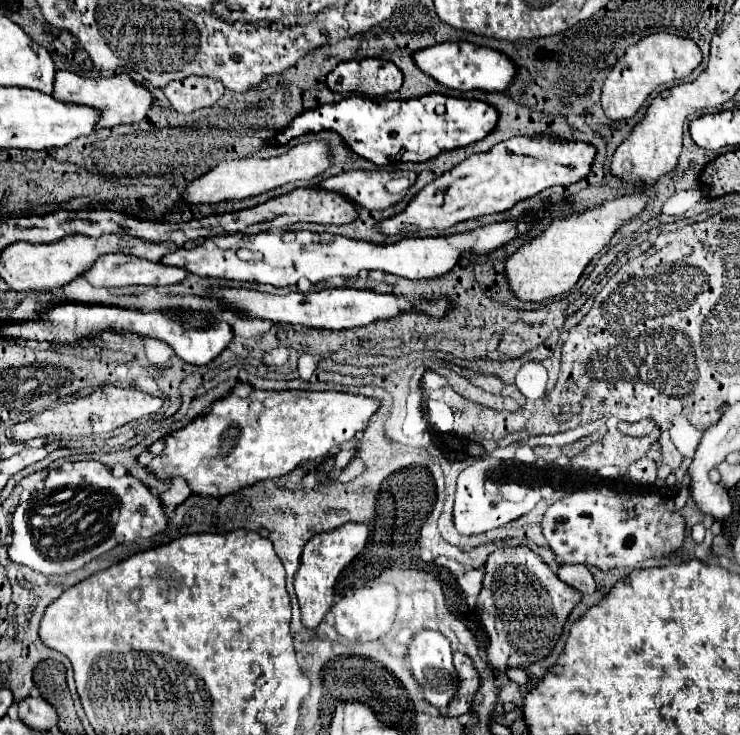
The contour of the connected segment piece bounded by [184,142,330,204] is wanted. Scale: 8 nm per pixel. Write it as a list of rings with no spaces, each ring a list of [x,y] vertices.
[[[306,142],[306,144],[296,144],[292,146],[286,154],[268,158],[268,160],[258,160],[258,158],[244,158],[244,160],[228,160],[212,168],[208,174],[200,176],[200,180],[194,180],[188,186],[188,192],[184,194],[186,202],[192,204],[202,204],[202,202],[222,202],[222,200],[240,200],[240,198],[250,198],[268,190],[274,190],[282,184],[288,182],[310,182],[318,174],[322,174],[330,166],[330,152],[326,142]]]

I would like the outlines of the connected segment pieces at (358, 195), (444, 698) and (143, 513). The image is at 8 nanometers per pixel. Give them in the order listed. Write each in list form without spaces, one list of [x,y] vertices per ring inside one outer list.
[[[354,170],[354,172],[342,172],[338,176],[326,178],[320,184],[316,184],[318,190],[336,192],[356,206],[368,208],[368,210],[386,210],[388,206],[394,206],[404,198],[404,194],[390,194],[384,184],[392,178],[388,172],[372,170]]]
[[[422,630],[422,632],[414,634],[414,638],[408,646],[408,664],[410,664],[410,672],[412,672],[414,680],[420,684],[422,698],[436,708],[446,708],[458,688],[448,638],[436,630]]]
[[[66,462],[56,470],[50,470],[44,480],[44,490],[36,492],[32,500],[20,502],[12,514],[12,544],[8,546],[8,558],[16,564],[24,564],[40,574],[70,574],[80,570],[90,560],[112,550],[118,542],[116,534],[124,534],[124,542],[134,542],[138,538],[152,538],[164,532],[166,516],[160,500],[136,478],[122,476],[114,478],[112,472],[96,462]]]

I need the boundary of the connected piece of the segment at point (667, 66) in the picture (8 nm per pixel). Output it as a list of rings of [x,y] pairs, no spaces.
[[[652,34],[648,38],[642,38],[638,44],[630,46],[622,60],[610,70],[604,86],[600,104],[604,114],[610,120],[624,120],[632,118],[642,102],[662,84],[668,84],[672,80],[682,80],[690,76],[690,72],[702,62],[702,54],[694,40],[680,38],[674,34]]]

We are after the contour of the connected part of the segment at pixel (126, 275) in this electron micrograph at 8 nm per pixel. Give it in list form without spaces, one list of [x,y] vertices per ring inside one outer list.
[[[104,254],[82,278],[96,288],[122,288],[132,284],[170,286],[182,282],[186,274],[182,268],[164,268],[160,262],[134,260],[134,256],[124,254]]]

